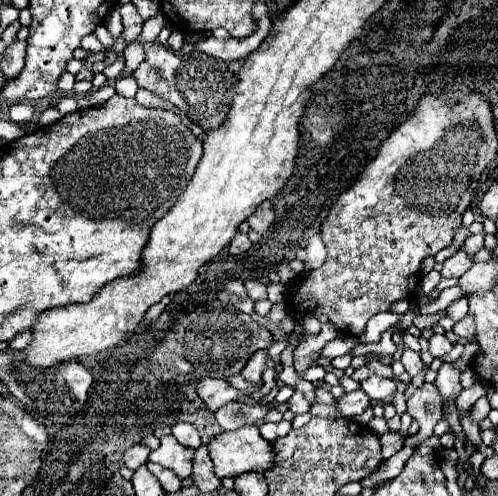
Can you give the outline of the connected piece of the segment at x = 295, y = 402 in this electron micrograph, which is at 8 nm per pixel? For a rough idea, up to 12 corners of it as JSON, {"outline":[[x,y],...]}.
{"outline":[[295,389],[287,402],[296,414],[306,413],[309,403],[301,391]]}

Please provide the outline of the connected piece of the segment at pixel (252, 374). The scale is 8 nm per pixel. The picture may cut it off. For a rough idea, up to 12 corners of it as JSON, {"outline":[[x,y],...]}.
{"outline":[[257,351],[241,371],[243,378],[261,387],[267,353]]}

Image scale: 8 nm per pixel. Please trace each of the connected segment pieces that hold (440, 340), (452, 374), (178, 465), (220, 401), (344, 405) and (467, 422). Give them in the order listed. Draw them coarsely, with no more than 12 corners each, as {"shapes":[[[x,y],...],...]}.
{"shapes":[[[445,335],[429,339],[429,353],[443,357],[451,351],[451,341]],[[443,363],[435,385],[443,401],[461,393],[461,371],[455,363]],[[173,435],[161,437],[149,461],[185,479],[193,471],[193,449]],[[201,379],[199,397],[211,411],[247,395],[225,379]],[[359,389],[337,399],[337,413],[345,419],[361,415],[371,399]],[[461,413],[459,421],[473,445],[481,441],[479,427],[471,421],[471,413]]]}

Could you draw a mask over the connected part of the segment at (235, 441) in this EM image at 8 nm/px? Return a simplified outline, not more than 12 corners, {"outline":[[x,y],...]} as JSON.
{"outline":[[257,425],[221,433],[207,447],[219,479],[275,465]]}

